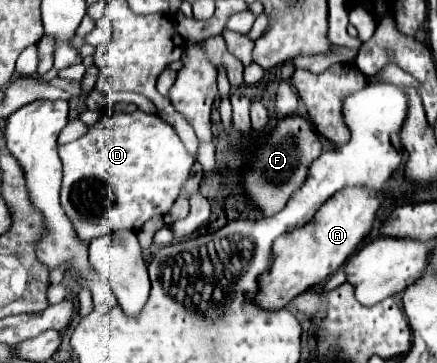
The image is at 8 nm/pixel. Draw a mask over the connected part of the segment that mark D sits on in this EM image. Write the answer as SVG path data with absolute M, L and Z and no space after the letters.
M144 111L102 115L86 135L58 149L63 171L60 202L82 241L118 229L138 231L152 215L170 211L194 163L176 131Z

